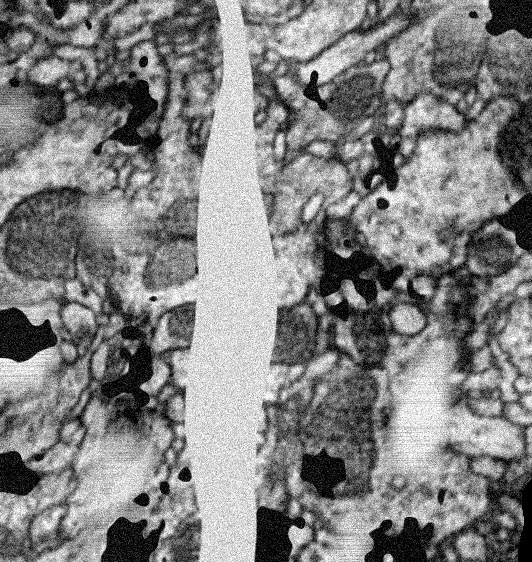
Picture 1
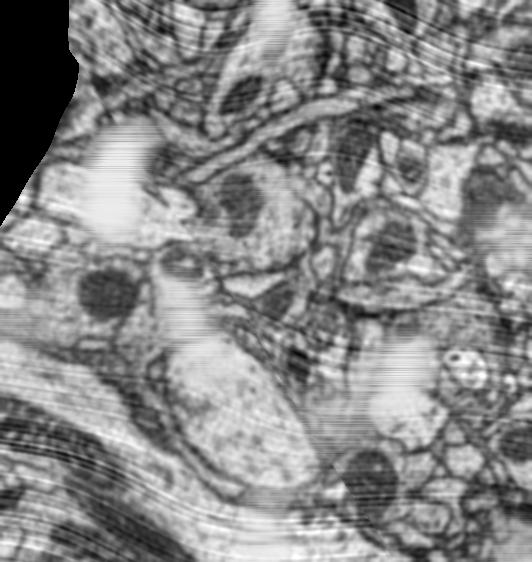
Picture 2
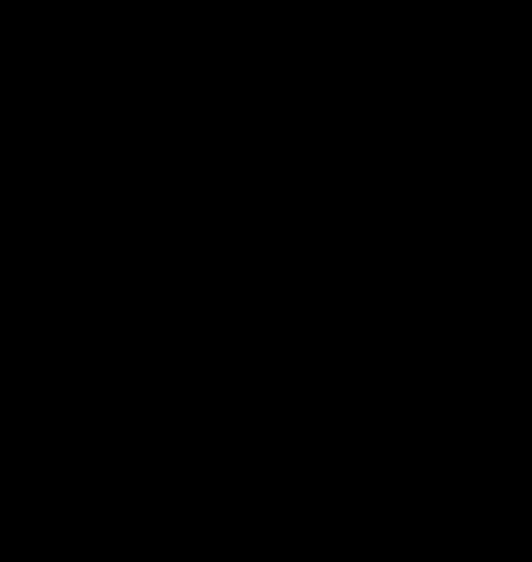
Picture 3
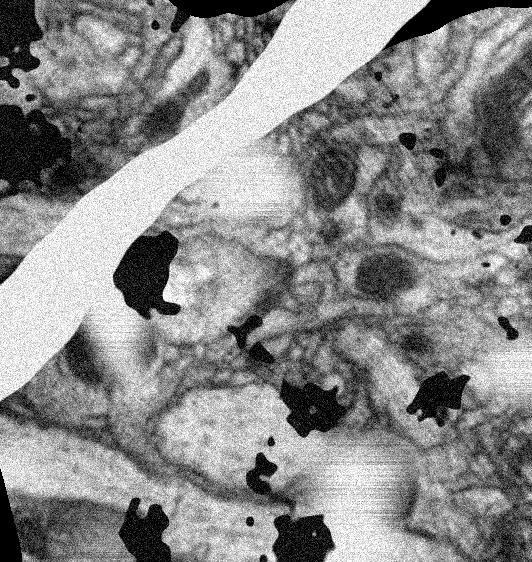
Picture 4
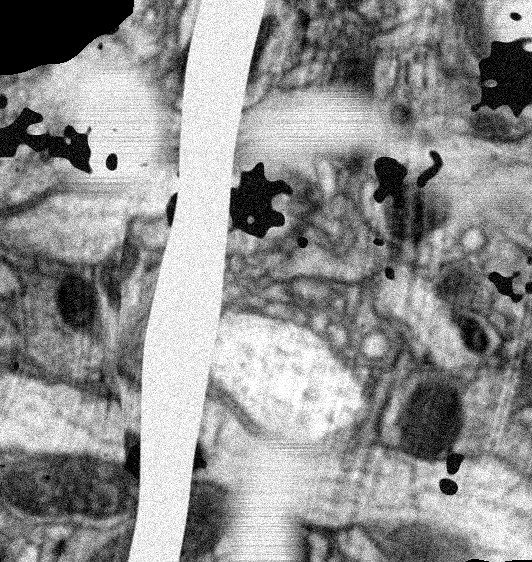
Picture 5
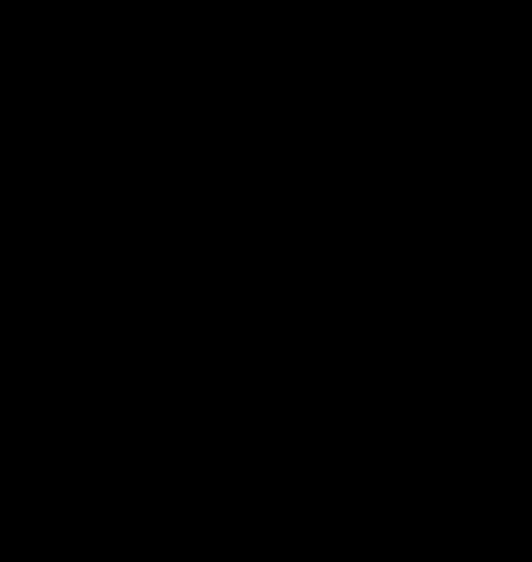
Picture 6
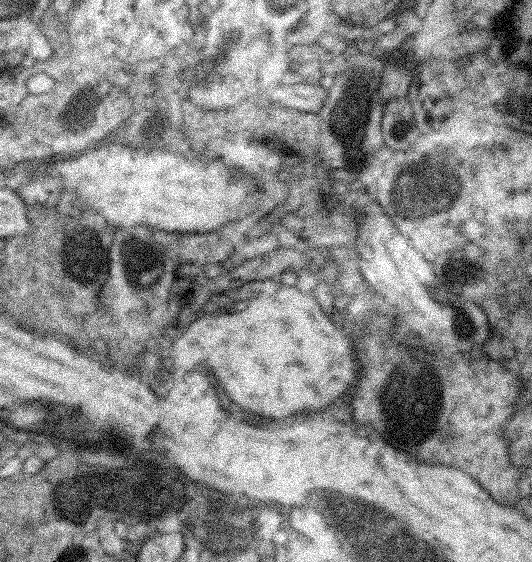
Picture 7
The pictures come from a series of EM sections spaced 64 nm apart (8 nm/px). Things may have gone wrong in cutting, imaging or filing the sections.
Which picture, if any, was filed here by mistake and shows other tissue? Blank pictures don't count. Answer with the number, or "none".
1

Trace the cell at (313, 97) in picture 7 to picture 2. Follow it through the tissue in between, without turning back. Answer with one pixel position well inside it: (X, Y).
(285, 97)

